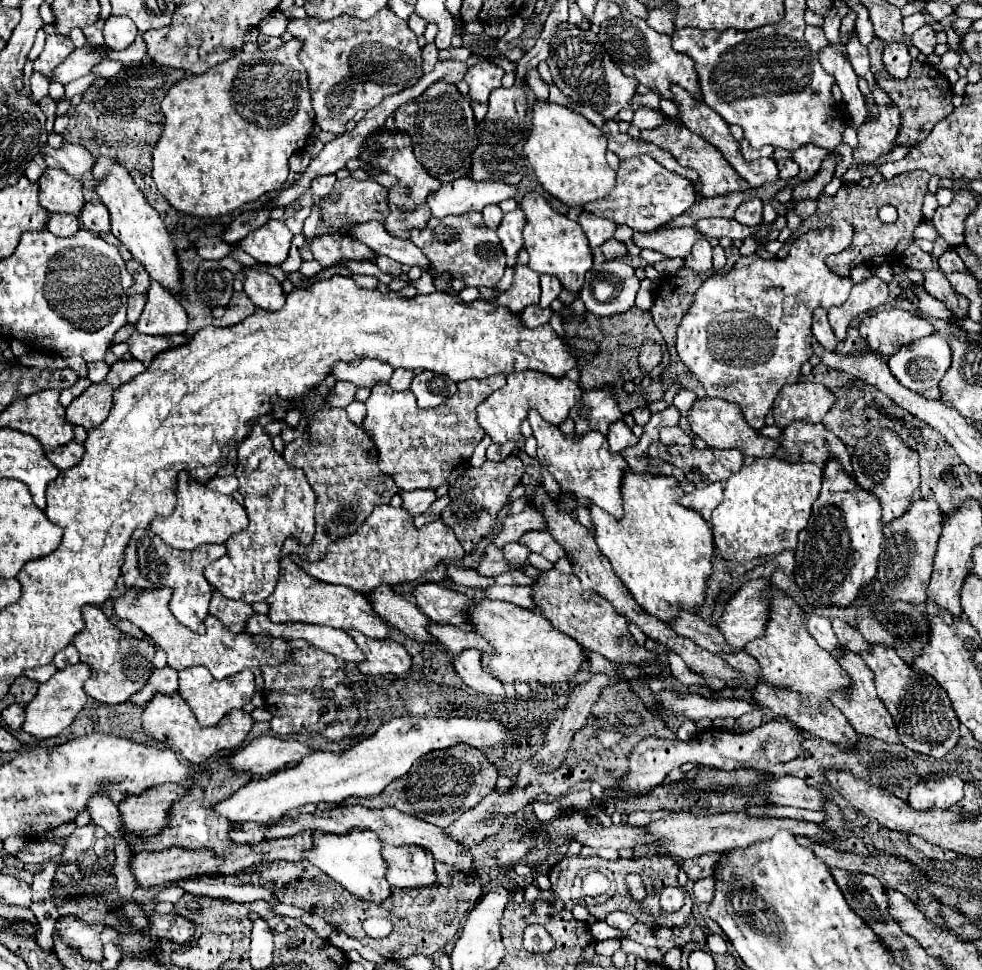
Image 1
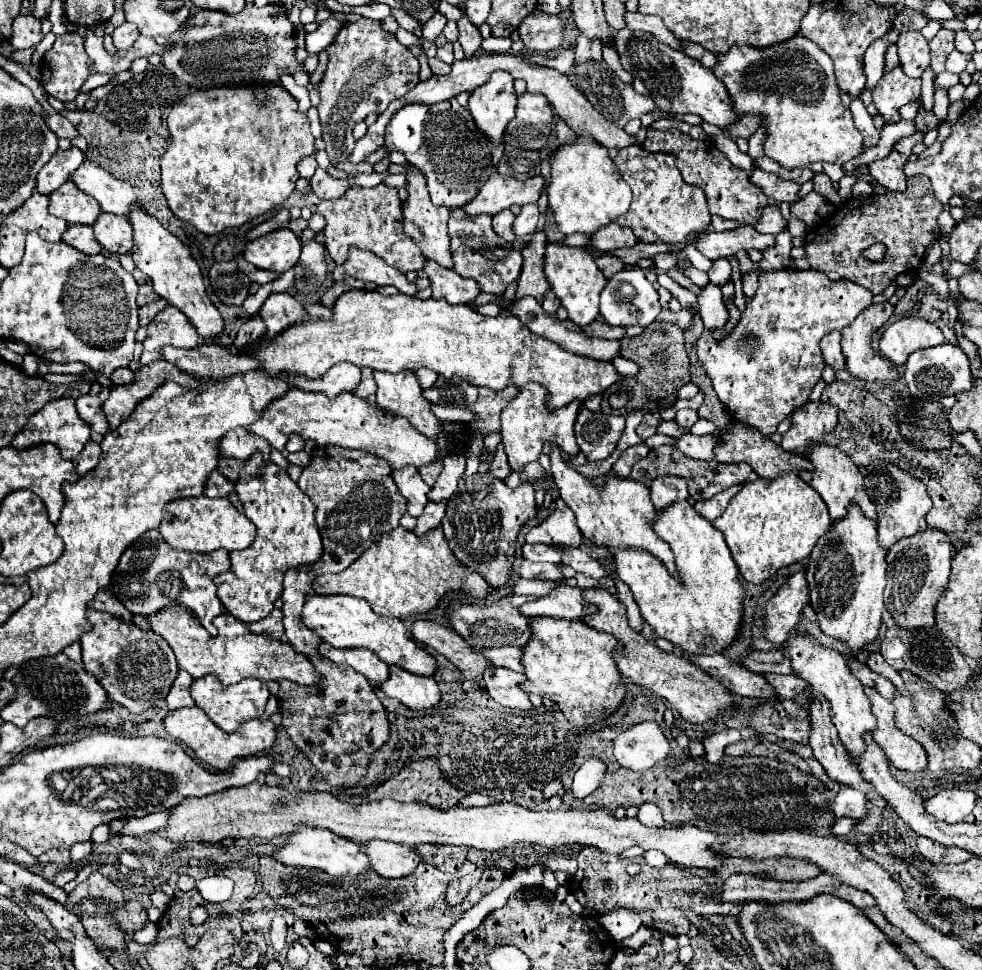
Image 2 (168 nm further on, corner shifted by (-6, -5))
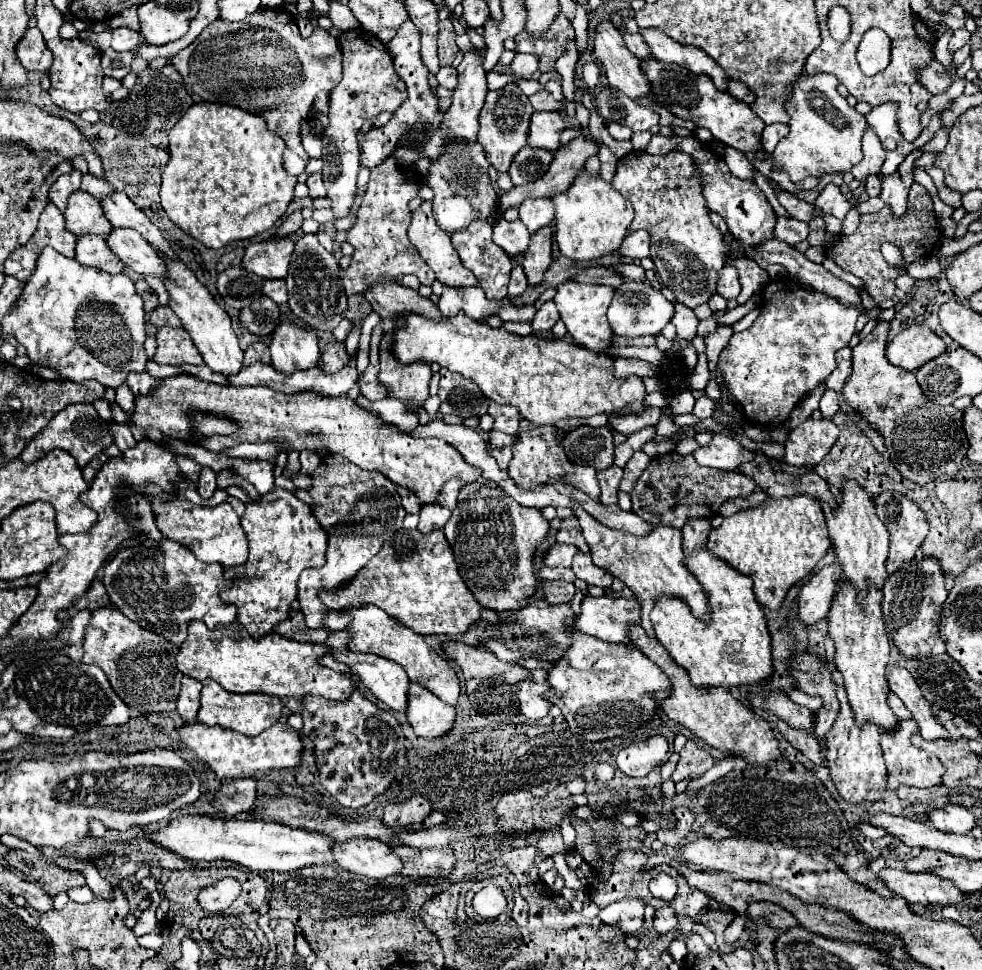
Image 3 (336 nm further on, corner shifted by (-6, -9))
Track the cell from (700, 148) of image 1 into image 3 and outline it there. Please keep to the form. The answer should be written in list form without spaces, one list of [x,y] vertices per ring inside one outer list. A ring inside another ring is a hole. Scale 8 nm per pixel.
[[[653,134],[647,152],[649,154],[667,154],[671,150],[683,150],[693,158],[695,170],[701,172],[701,186],[703,186],[703,196],[707,200],[707,206],[711,212],[717,212],[729,226],[729,232],[743,242],[745,246],[757,246],[769,238],[773,238],[773,228],[775,228],[775,212],[771,204],[767,202],[765,194],[757,188],[753,180],[741,180],[731,174],[727,168],[723,156],[719,156],[711,146],[707,148],[703,142],[699,142],[695,136],[663,136],[663,134]]]

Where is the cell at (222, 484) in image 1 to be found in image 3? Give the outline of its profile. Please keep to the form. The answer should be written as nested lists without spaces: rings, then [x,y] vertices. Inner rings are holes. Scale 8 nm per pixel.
[[[203,468],[201,474],[199,474],[199,482],[197,482],[197,492],[201,494],[201,498],[211,498],[213,492],[217,490],[217,484],[215,484],[215,472],[211,468]]]

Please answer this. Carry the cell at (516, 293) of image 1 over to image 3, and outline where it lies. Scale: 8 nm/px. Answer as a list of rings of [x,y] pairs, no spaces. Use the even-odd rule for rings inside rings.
[[[541,228],[539,232],[535,232],[531,236],[531,244],[529,244],[529,250],[525,252],[525,262],[523,262],[523,268],[525,268],[525,274],[527,274],[527,280],[529,280],[529,286],[535,288],[535,286],[541,286],[543,282],[543,276],[551,264],[551,228]]]

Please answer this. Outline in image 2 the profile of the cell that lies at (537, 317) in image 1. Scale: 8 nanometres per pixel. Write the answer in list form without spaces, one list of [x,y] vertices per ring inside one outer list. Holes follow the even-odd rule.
[[[601,318],[595,320],[593,324],[589,324],[587,328],[583,328],[583,332],[587,336],[597,336],[597,338],[617,338],[621,340],[625,336],[625,328],[611,328],[607,322],[603,322]]]

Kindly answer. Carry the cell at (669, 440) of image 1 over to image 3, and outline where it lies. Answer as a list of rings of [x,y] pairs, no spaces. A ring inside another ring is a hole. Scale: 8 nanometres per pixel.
[[[713,432],[713,440],[707,446],[699,446],[693,452],[693,456],[701,466],[711,466],[719,470],[737,470],[737,466],[753,458],[753,452],[745,450],[729,436]]]

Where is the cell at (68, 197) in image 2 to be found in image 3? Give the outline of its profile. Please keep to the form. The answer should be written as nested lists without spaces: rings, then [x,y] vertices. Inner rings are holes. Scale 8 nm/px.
[[[75,190],[69,196],[63,216],[65,216],[67,230],[77,236],[83,236],[83,234],[107,236],[113,228],[111,222],[107,222],[107,218],[103,218],[99,200],[83,190]]]

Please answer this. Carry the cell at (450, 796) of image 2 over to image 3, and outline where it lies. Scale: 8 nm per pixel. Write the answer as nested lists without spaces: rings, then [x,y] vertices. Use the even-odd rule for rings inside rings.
[[[413,794],[405,802],[391,802],[385,806],[383,822],[387,826],[409,826],[423,822],[431,812],[431,804],[421,794]]]

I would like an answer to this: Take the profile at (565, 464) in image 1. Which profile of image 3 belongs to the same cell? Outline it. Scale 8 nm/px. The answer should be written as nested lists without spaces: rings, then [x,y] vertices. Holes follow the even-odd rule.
[[[571,500],[573,514],[579,520],[579,526],[583,530],[583,536],[591,548],[591,558],[597,566],[609,570],[615,578],[625,582],[641,600],[641,626],[649,637],[655,637],[655,631],[649,618],[651,606],[659,594],[671,594],[683,598],[689,606],[691,612],[705,620],[709,618],[709,602],[699,586],[695,582],[693,574],[683,566],[683,548],[681,548],[681,534],[677,528],[665,526],[665,524],[653,524],[653,528],[645,536],[635,536],[623,530],[615,530],[609,526],[603,526],[597,522],[591,514],[583,510],[583,506],[577,500]]]

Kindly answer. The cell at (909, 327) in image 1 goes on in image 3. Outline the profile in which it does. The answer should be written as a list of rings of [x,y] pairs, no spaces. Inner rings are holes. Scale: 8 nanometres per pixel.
[[[909,326],[887,344],[887,360],[899,368],[915,372],[927,360],[945,352],[945,340],[927,326]]]

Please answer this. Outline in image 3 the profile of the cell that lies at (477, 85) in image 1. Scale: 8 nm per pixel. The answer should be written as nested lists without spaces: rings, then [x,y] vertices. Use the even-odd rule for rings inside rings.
[[[507,84],[505,88],[491,90],[487,94],[487,100],[479,114],[479,136],[477,138],[483,144],[489,164],[493,164],[499,172],[507,172],[511,158],[525,146],[531,114],[533,114],[533,108],[529,104],[529,98],[515,84]]]

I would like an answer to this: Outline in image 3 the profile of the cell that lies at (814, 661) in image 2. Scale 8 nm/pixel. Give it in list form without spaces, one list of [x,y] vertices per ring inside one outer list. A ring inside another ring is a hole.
[[[835,684],[835,694],[841,704],[837,720],[833,728],[827,734],[825,742],[825,758],[829,762],[831,780],[839,790],[839,796],[851,804],[859,804],[863,800],[879,800],[881,790],[887,788],[887,768],[883,760],[883,750],[879,744],[879,728],[873,722],[867,722],[865,726],[857,724],[857,718],[847,702],[847,692],[843,684]]]

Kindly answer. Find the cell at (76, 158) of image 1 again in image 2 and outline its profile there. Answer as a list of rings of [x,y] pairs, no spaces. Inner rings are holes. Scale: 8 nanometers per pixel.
[[[91,160],[83,162],[83,166],[71,176],[71,182],[85,194],[93,196],[101,204],[103,212],[129,216],[133,206],[141,206],[133,188],[127,182],[117,180]]]

